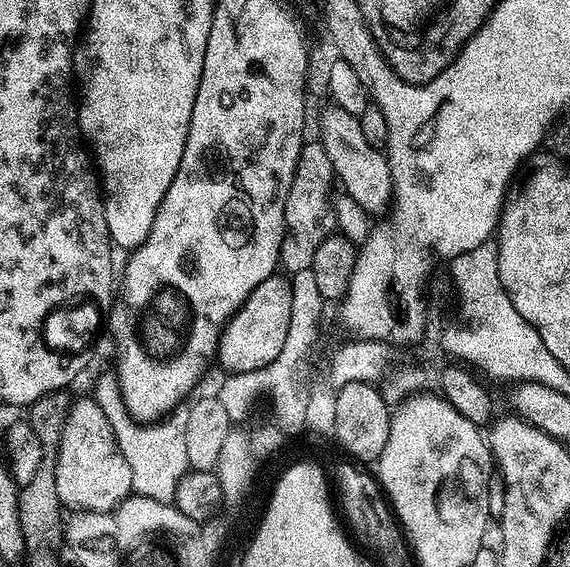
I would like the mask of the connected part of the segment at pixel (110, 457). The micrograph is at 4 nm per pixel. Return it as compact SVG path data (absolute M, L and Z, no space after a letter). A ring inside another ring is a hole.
M92 398L73 401L57 451L55 490L62 505L78 513L111 512L133 492L131 466L127 466L127 458L123 458L119 450L115 430L111 430L111 422L107 422L107 414L99 410L97 401Z

